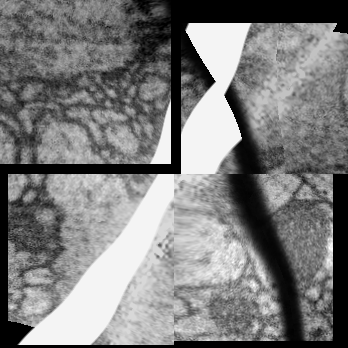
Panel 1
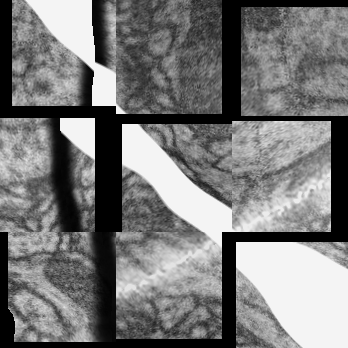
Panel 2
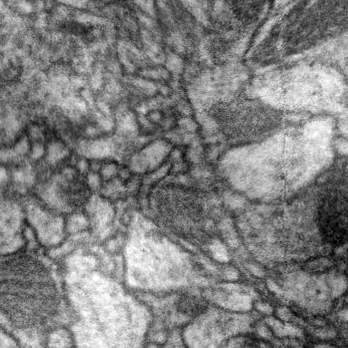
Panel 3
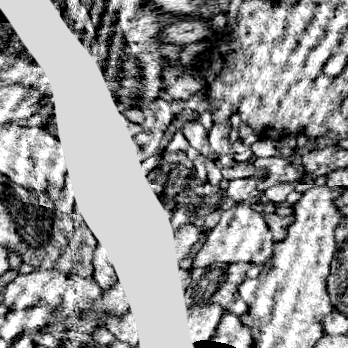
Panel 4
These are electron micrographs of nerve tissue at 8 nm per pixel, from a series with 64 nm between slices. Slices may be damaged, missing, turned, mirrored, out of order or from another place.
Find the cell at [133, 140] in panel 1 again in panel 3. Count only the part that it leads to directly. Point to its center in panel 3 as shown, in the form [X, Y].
[101, 216]

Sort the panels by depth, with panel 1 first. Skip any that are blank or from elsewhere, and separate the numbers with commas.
1, 2, 4, 3

